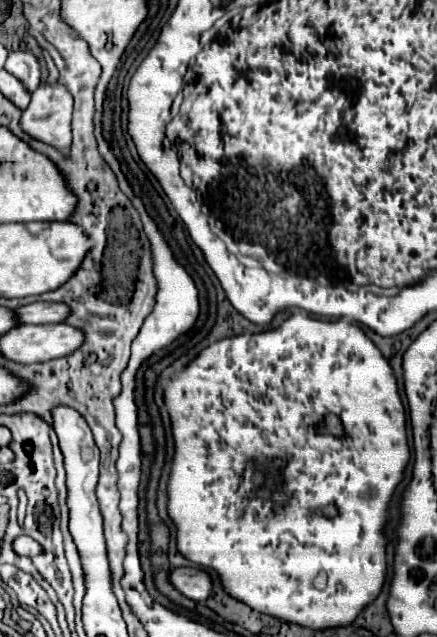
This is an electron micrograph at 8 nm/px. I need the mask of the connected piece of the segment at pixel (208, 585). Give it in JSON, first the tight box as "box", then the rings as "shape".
{"box":[171,568,213,602],"shape":[[[173,568],[171,582],[181,594],[195,602],[205,602],[213,592],[211,576],[199,568]]]}

